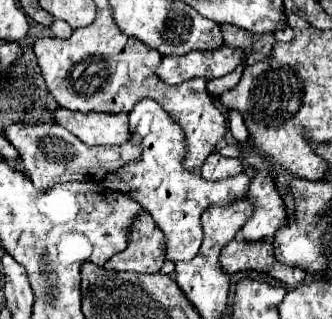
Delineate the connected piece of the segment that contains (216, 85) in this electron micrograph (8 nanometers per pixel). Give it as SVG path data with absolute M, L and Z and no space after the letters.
M240 63L232 73L228 73L226 77L220 77L220 79L212 79L212 81L208 81L208 85L206 85L206 89L208 89L208 93L216 99L218 95L222 95L224 91L228 91L228 89L232 89L238 81L240 81L240 75L242 75L242 71L244 71L244 63Z

